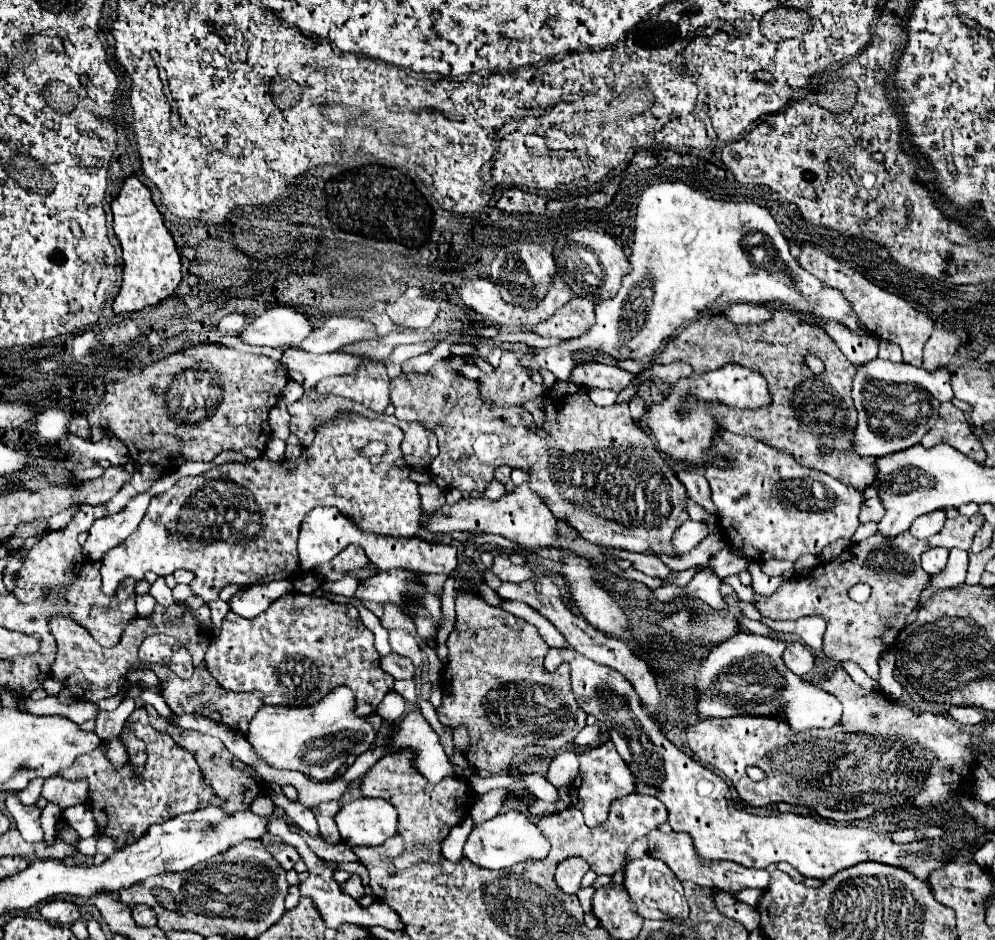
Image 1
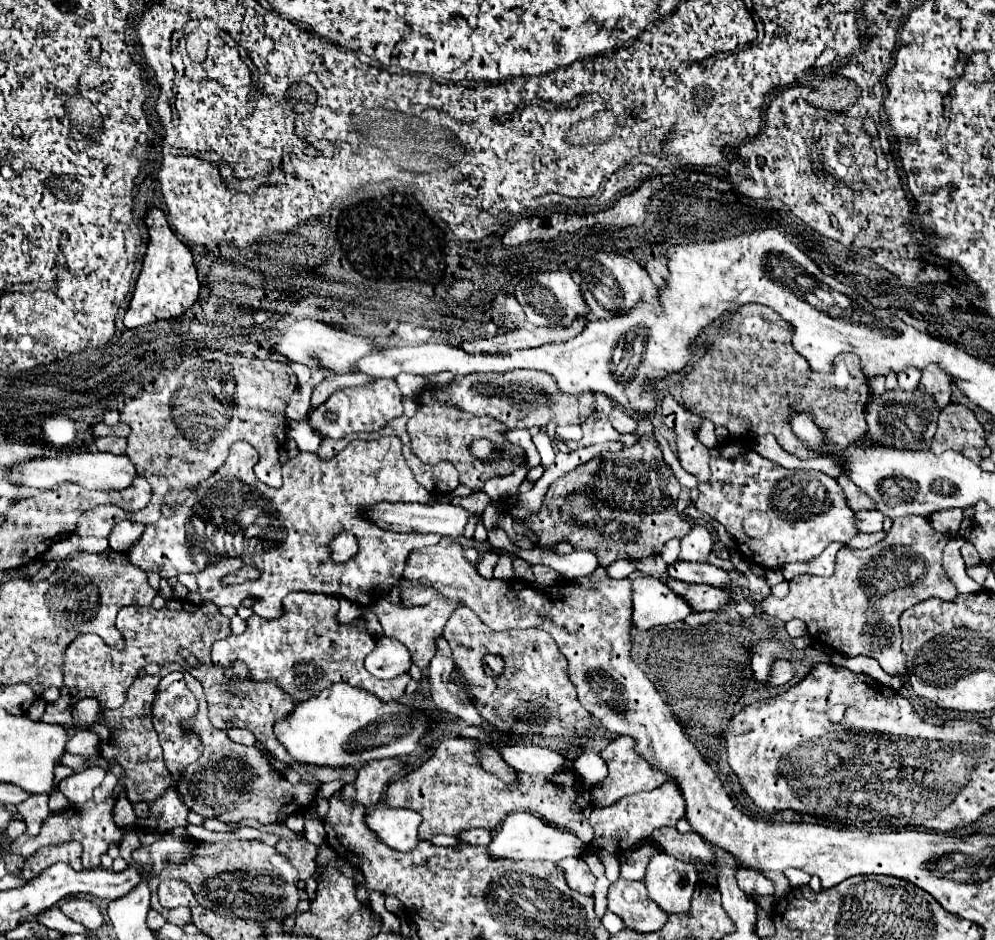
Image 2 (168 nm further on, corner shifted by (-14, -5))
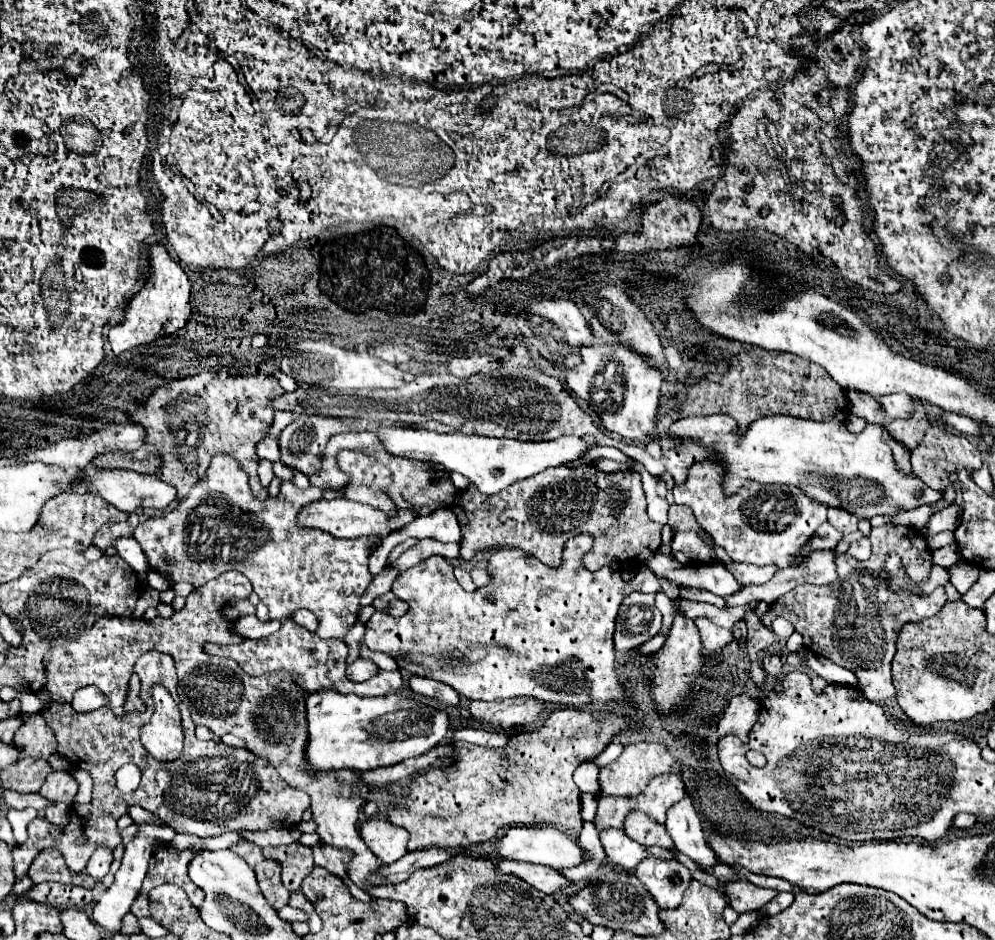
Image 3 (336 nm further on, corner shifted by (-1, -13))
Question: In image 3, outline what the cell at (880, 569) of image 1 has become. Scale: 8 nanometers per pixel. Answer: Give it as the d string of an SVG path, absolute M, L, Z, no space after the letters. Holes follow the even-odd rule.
M886 523L872 527L870 531L872 555L868 561L856 561L848 553L836 557L838 581L832 585L798 585L784 597L780 597L770 611L764 615L762 623L770 627L774 617L788 619L794 629L804 637L804 647L812 653L820 653L826 659L838 663L856 673L858 689L870 701L884 701L896 695L890 679L890 663L896 653L896 637L902 625L910 621L920 621L924 617L936 615L947 602L944 587L938 587L930 599L918 597L914 593L890 593L882 563L888 553L896 553L902 559L904 569L914 582L927 581L933 566L932 556L926 540L919 535L914 539L914 531L904 525ZM924 553L924 555L922 555ZM922 555L922 559L918 559Z

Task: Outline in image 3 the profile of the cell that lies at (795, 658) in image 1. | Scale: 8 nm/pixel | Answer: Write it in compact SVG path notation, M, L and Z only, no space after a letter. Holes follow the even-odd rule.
M746 693L734 697L726 707L722 719L716 723L716 739L726 735L736 735L746 741L750 729L758 719L758 705Z

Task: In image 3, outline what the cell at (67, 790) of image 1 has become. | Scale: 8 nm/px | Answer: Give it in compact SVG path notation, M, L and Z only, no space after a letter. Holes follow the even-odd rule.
M52 771L46 777L46 781L40 789L40 795L44 795L50 801L62 801L62 803L70 805L76 791L78 791L78 785L68 771Z

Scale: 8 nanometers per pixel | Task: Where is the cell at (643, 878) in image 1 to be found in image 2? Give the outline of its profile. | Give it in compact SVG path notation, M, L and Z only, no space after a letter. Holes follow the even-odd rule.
M655 853L643 881L649 897L667 915L683 915L691 909L691 895L699 877L695 865L677 861L667 853Z

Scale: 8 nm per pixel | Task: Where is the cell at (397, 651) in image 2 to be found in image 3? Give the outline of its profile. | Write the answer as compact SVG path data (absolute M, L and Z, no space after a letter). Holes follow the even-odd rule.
M356 659L354 663L350 663L346 667L346 675L350 677L350 681L354 683L362 683L362 681L368 681L372 675L378 673L378 667L372 663L372 661L366 661L366 659Z

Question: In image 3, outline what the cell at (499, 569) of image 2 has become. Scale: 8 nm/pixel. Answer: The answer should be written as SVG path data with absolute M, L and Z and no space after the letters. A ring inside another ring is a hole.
M454 569L454 575L456 575L456 579L458 579L458 583L460 583L460 587L462 587L464 591L474 591L474 589L476 589L476 585L472 583L472 577L470 577L468 571L464 571L464 569Z

